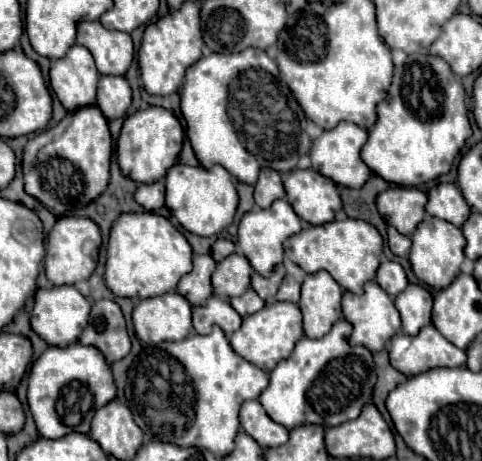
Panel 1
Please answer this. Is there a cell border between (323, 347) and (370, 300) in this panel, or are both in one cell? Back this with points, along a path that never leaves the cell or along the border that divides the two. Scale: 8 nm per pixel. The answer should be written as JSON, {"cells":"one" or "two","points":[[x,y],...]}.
{"cells":"two","points":[[343,317],[353,326],[349,343],[352,346],[367,346],[374,353]]}

